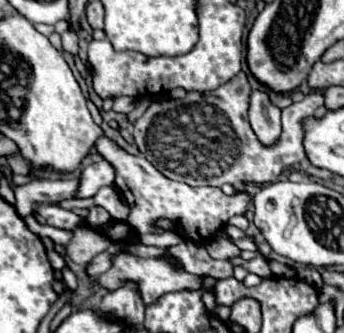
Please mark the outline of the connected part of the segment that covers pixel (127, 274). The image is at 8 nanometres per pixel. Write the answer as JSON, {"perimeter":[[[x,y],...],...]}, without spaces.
{"perimeter":[[[120,253],[116,255],[112,267],[108,269],[108,273],[104,273],[100,277],[100,285],[106,289],[106,291],[112,291],[112,289],[118,289],[120,285],[126,285],[128,281],[136,283],[138,289],[140,289],[140,299],[144,303],[154,303],[160,295],[164,293],[172,293],[172,291],[182,291],[182,289],[198,289],[200,287],[200,277],[188,273],[188,271],[182,271],[182,269],[176,269],[168,263],[168,259],[164,257],[154,257],[154,259],[140,259],[140,257],[134,257],[134,255],[128,255],[128,253]]]}

